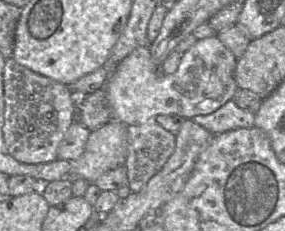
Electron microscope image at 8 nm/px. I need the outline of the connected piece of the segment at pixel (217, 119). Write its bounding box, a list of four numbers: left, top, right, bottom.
[192,99,255,135]

